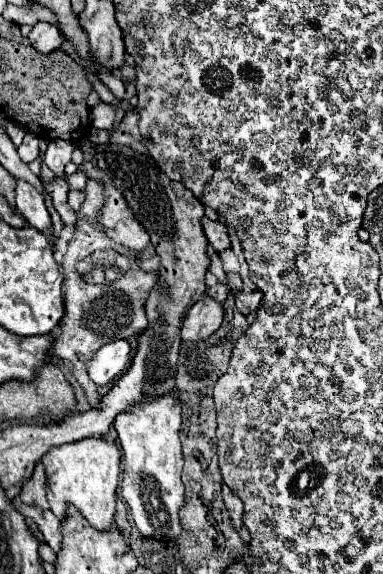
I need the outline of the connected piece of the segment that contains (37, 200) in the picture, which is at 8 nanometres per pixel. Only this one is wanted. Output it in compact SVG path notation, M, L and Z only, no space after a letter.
M16 180L16 212L22 214L26 222L36 230L52 228L44 196L24 180Z

